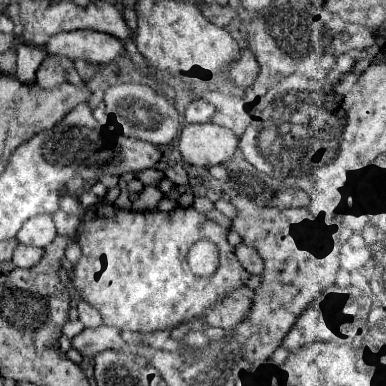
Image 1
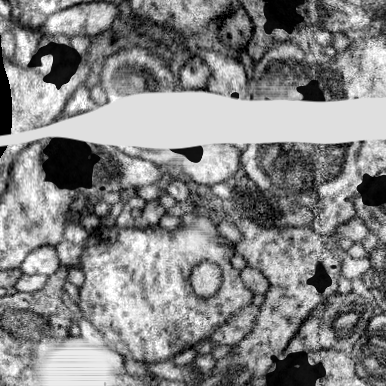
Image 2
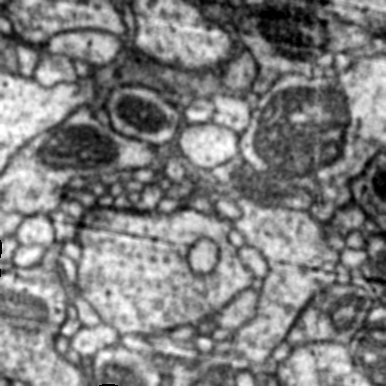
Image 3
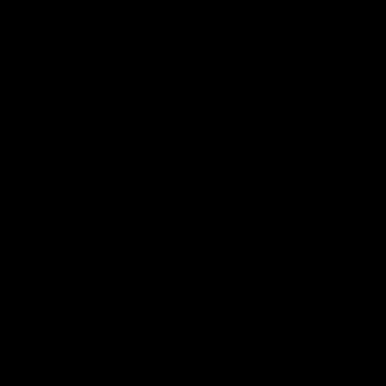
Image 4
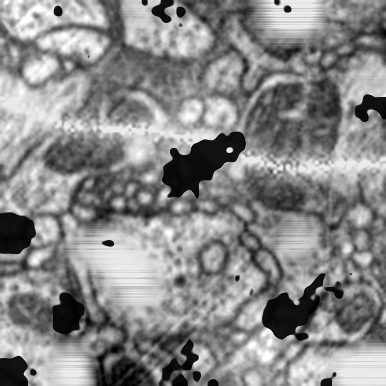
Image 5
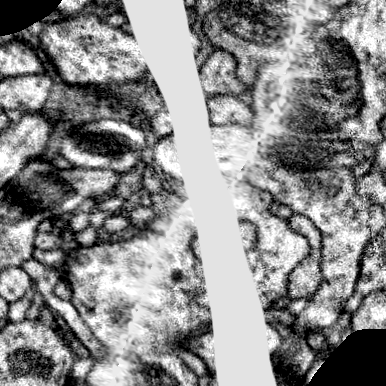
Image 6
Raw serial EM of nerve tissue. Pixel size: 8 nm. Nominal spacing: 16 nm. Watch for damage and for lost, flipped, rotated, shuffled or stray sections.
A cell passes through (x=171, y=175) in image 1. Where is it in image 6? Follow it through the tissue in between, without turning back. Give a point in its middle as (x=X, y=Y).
(x=152, y=183)

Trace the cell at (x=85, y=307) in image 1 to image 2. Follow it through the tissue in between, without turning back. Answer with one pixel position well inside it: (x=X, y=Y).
(x=91, y=336)

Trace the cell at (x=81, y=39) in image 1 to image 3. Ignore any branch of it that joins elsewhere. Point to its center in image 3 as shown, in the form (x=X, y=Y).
(x=100, y=49)

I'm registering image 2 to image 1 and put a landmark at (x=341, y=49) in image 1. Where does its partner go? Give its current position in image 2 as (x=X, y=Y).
(x=338, y=28)

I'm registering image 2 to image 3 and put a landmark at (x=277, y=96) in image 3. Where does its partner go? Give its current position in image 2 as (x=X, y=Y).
(x=273, y=65)

